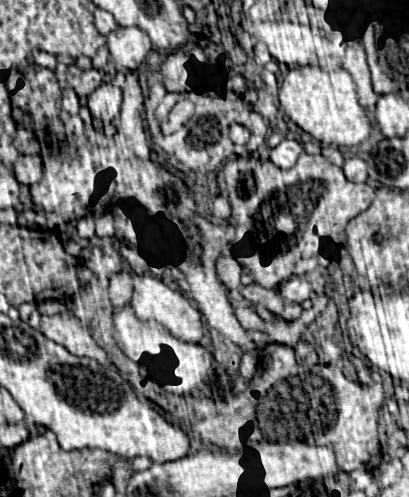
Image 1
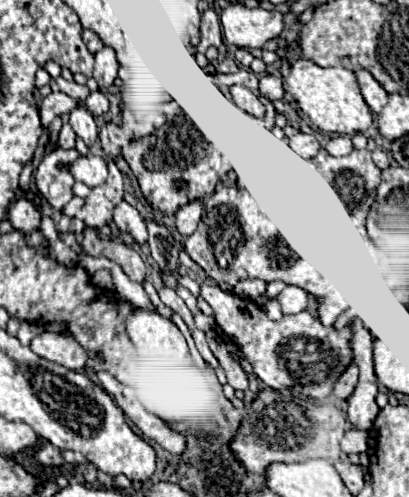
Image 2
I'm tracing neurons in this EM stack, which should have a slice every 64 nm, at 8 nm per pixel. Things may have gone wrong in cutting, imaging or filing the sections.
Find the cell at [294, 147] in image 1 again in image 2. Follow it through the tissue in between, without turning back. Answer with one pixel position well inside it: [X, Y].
[305, 146]

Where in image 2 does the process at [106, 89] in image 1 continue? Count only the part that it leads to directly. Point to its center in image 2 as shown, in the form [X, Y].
[85, 125]

